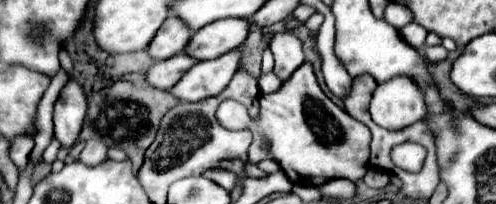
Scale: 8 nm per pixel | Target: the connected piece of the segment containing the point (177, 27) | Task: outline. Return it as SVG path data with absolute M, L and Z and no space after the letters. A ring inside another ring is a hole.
M169 16L163 26L157 30L155 38L147 46L147 54L153 60L167 60L175 54L181 54L191 38L191 30L175 16Z

